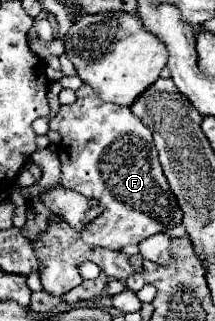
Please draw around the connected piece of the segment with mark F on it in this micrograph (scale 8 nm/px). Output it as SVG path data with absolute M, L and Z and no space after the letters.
M82 85L76 89L76 101L70 105L60 105L58 113L48 125L52 131L62 135L62 147L58 147L58 157L62 163L62 187L78 191L90 199L98 199L104 207L104 213L98 215L86 229L82 229L80 235L86 243L106 249L122 249L126 245L138 245L154 233L182 225L182 211L162 173L152 131L148 131L148 127L134 117L128 107L106 103L92 87Z

